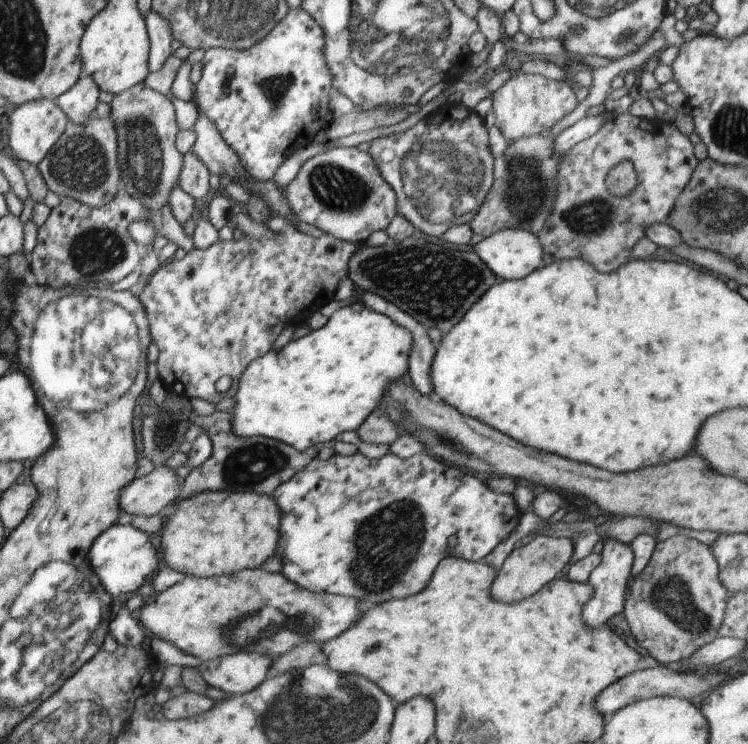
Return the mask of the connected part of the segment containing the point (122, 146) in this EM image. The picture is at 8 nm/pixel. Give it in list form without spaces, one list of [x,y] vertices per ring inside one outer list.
[[[144,82],[116,94],[110,104],[111,120],[117,135],[117,151],[121,172],[121,186],[129,196],[139,199],[149,210],[146,221],[161,226],[159,210],[169,202],[170,192],[179,184],[183,155],[177,152],[175,141],[179,127],[173,102],[149,88]]]

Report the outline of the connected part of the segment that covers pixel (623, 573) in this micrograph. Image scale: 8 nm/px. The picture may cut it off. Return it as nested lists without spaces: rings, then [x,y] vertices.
[[[610,538],[604,541],[604,545],[604,550],[600,555],[601,562],[597,568],[594,568],[592,575],[589,577],[593,596],[584,604],[581,611],[583,624],[590,631],[604,627],[612,617],[616,617],[623,612],[625,588],[632,575],[634,556],[630,546]]]

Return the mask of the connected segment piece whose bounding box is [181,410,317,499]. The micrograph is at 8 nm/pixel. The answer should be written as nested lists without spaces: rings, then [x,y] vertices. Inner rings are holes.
[[[195,411],[188,415],[190,425],[198,425],[203,433],[211,439],[212,455],[201,466],[194,467],[186,476],[182,499],[189,498],[203,491],[235,491],[254,492],[272,496],[278,485],[284,484],[296,472],[300,472],[306,465],[316,458],[314,448],[297,451],[280,440],[265,437],[236,437],[231,432],[231,413],[214,412],[211,416],[197,416]]]

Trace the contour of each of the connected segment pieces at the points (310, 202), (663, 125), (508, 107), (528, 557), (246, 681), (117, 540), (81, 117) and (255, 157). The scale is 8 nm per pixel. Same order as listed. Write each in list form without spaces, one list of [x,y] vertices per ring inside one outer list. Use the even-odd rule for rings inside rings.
[[[356,147],[329,149],[310,158],[300,168],[290,185],[283,189],[283,193],[294,216],[300,218],[303,227],[315,225],[342,241],[364,244],[372,233],[385,231],[396,216],[395,193],[381,176],[377,162],[372,159],[369,152],[360,152]]]
[[[606,113],[606,125],[595,135],[576,144],[563,156],[557,177],[556,204],[553,214],[544,229],[537,235],[543,249],[542,265],[550,265],[556,260],[572,260],[572,256],[590,262],[598,272],[614,272],[628,262],[634,246],[645,237],[645,231],[654,224],[667,222],[677,199],[692,179],[700,161],[694,155],[694,147],[689,136],[682,134],[671,122],[649,120],[624,114]],[[626,158],[634,163],[638,184],[627,196],[617,197],[609,192],[606,185],[608,172]]]
[[[522,72],[515,73],[506,84],[491,94],[491,108],[496,116],[495,126],[508,142],[549,132],[578,105],[568,83]]]
[[[535,537],[530,544],[513,549],[505,559],[502,568],[496,570],[497,576],[490,586],[490,596],[498,602],[510,604],[512,600],[524,600],[536,594],[548,582],[564,575],[573,555],[573,543],[567,537]]]
[[[251,651],[230,653],[225,656],[208,660],[198,666],[198,672],[209,686],[218,688],[230,695],[244,695],[255,690],[268,678],[272,659]]]
[[[113,525],[104,530],[92,542],[90,564],[100,592],[106,592],[114,599],[138,590],[146,578],[158,570],[157,552],[152,548],[148,534],[131,525]]]
[[[83,74],[71,91],[58,98],[59,108],[67,114],[70,122],[82,125],[95,114],[99,93],[100,89],[92,76]]]
[[[301,7],[297,9],[290,9],[287,16],[262,40],[259,44],[256,44],[252,48],[247,50],[239,49],[228,49],[224,47],[217,47],[208,49],[205,52],[202,63],[202,78],[196,86],[195,98],[197,99],[197,110],[206,118],[209,119],[212,124],[214,124],[215,130],[222,136],[225,144],[234,150],[239,157],[239,162],[243,167],[243,172],[247,175],[248,179],[252,181],[261,181],[266,183],[268,181],[273,181],[274,175],[278,168],[292,155],[294,152],[305,145],[308,145],[311,140],[315,138],[323,130],[326,130],[330,126],[329,119],[333,115],[331,113],[331,105],[333,101],[333,77],[330,73],[325,53],[325,37],[323,30],[316,23],[316,20],[305,12]]]

